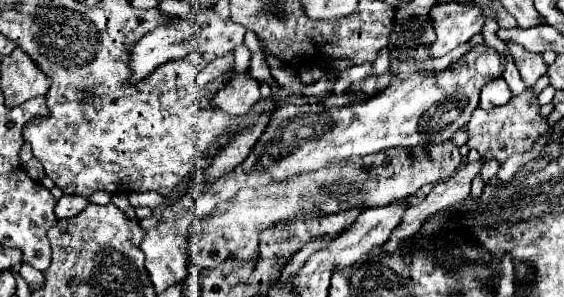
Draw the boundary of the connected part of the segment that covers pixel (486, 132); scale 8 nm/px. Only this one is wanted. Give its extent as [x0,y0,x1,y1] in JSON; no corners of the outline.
[467,89,547,161]

